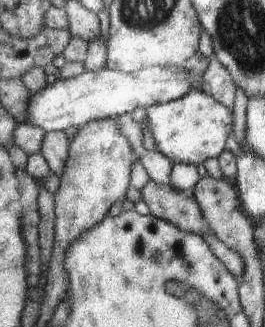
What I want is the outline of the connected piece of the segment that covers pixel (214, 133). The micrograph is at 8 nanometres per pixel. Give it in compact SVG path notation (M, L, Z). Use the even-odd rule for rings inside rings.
M192 90L186 96L165 104L146 108L147 127L152 133L157 150L174 164L201 166L206 159L218 157L231 145L234 115L229 109L201 90Z

